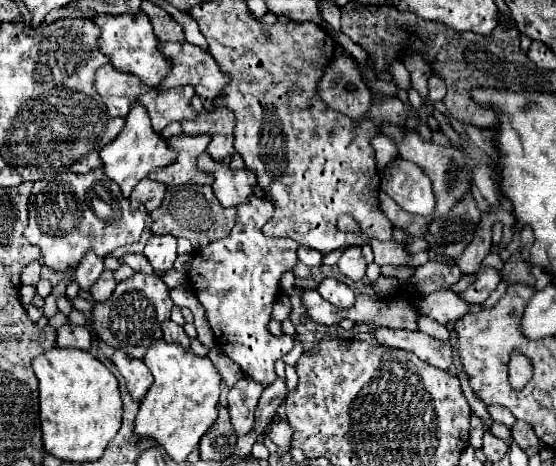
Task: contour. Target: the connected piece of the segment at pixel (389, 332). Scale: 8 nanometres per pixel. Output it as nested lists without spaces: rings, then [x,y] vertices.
[[[380,327],[374,331],[374,337],[380,345],[412,351],[422,361],[426,361],[438,369],[444,369],[444,371],[448,371],[454,363],[450,343],[442,343],[442,341],[438,341],[426,333],[420,333],[420,331]]]

